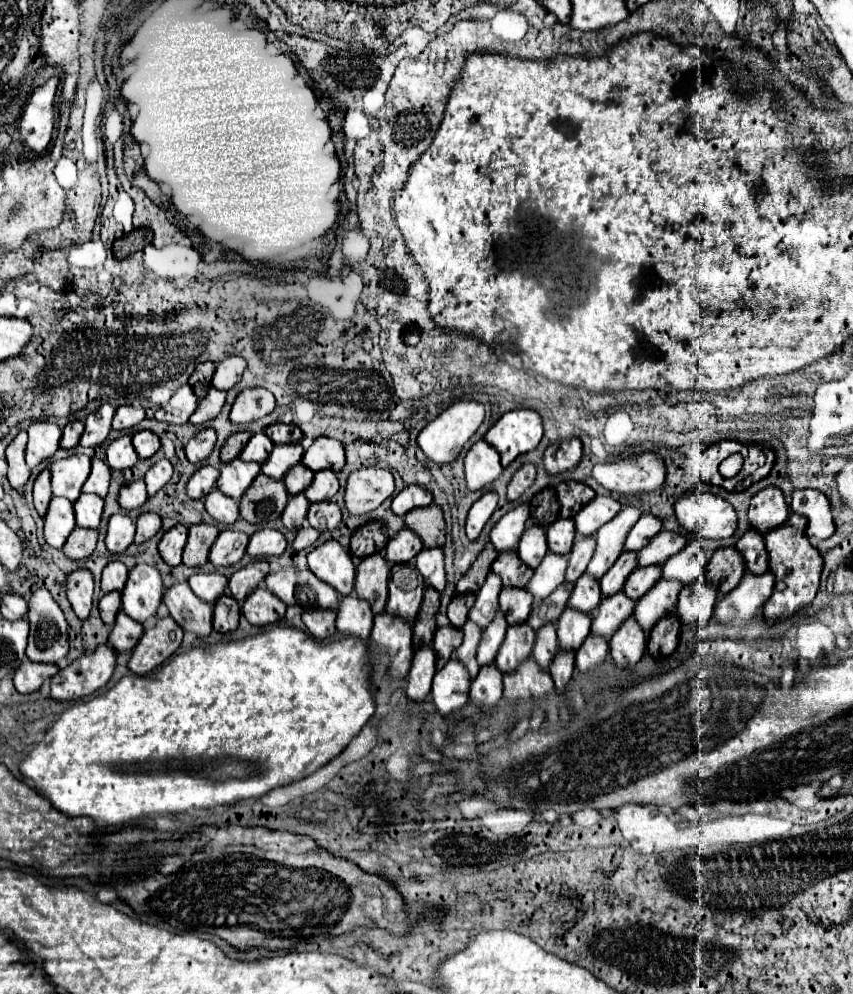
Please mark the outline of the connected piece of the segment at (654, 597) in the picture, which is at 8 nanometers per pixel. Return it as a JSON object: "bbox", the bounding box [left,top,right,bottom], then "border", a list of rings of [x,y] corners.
{"bbox":[634,577,684,633],"border":[[[664,577],[648,591],[648,595],[644,595],[636,607],[634,607],[634,617],[640,623],[640,627],[648,633],[652,629],[652,625],[656,625],[656,621],[660,621],[660,617],[674,613],[676,611],[676,601],[678,601],[678,593],[684,585],[680,585],[680,581],[666,581]]]}

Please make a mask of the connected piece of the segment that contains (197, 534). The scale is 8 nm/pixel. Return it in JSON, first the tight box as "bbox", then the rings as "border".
{"bbox":[182,525,220,567],"border":[[[192,525],[188,529],[188,543],[184,547],[184,559],[182,563],[188,567],[200,567],[208,561],[210,547],[214,545],[220,529],[214,525]]]}

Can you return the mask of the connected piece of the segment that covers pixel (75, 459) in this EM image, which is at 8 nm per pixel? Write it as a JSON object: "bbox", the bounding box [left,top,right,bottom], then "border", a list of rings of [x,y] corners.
{"bbox":[50,453,90,501],"border":[[[80,453],[52,461],[50,473],[52,473],[52,493],[76,501],[84,481],[90,475],[90,457]]]}

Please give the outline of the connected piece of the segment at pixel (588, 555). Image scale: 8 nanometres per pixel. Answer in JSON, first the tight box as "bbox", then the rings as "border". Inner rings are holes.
{"bbox":[566,537,596,583],"border":[[[578,537],[572,551],[570,551],[570,563],[566,569],[566,581],[574,583],[590,563],[596,547],[596,537]]]}

